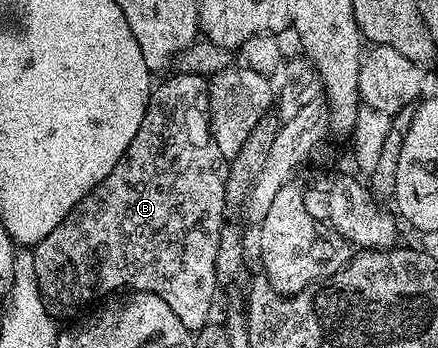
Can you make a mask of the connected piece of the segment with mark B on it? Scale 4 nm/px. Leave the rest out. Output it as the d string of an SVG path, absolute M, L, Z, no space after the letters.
M176 72L173 78L168 78L165 82L157 81L152 87L151 96L148 97L146 112L142 116L142 124L138 128L138 136L134 136L134 140L130 140L130 148L126 148L126 152L120 157L118 164L110 172L110 176L106 176L106 180L99 182L69 212L66 220L62 220L62 224L58 224L58 228L54 228L54 232L50 232L50 236L43 238L32 250L32 263L40 295L44 301L44 307L51 312L53 318L63 320L67 314L82 309L87 302L95 303L113 292L141 290L166 300L166 304L170 304L170 308L174 308L178 320L182 320L182 324L186 324L188 330L195 332L202 329L203 326L209 325L211 318L208 317L212 314L212 301L215 300L216 289L218 289L216 257L220 247L220 232L226 225L224 197L226 196L229 159L224 158L222 152L218 152L218 144L212 135L212 127L208 125L208 83L207 77L185 72Z

